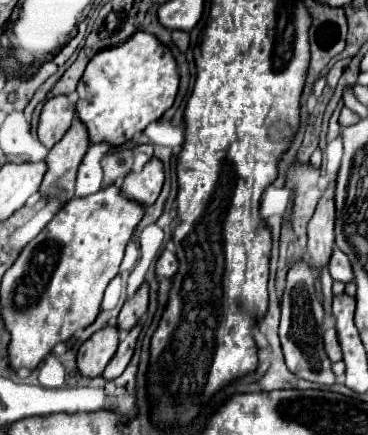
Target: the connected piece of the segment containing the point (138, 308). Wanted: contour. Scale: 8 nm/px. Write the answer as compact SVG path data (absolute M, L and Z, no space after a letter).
M144 283L132 299L126 301L126 305L122 307L120 315L118 315L118 321L116 321L116 329L118 331L130 331L132 327L138 325L140 317L146 313L146 307L148 307L148 285Z

